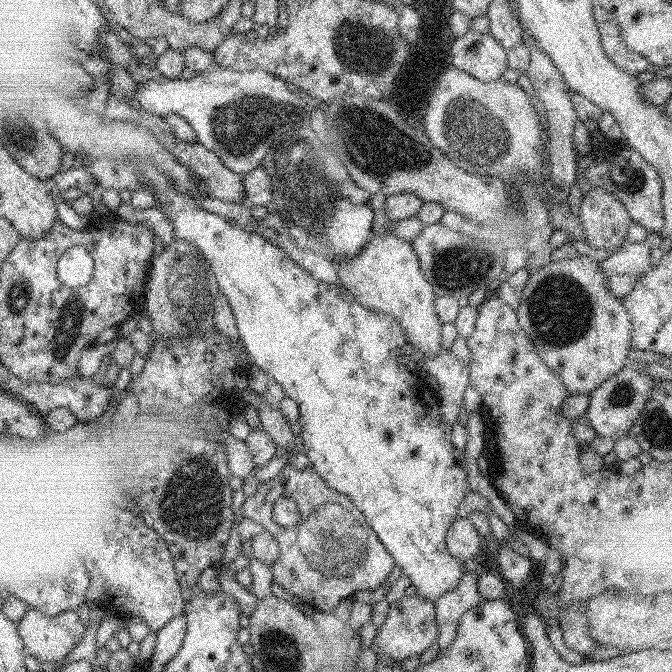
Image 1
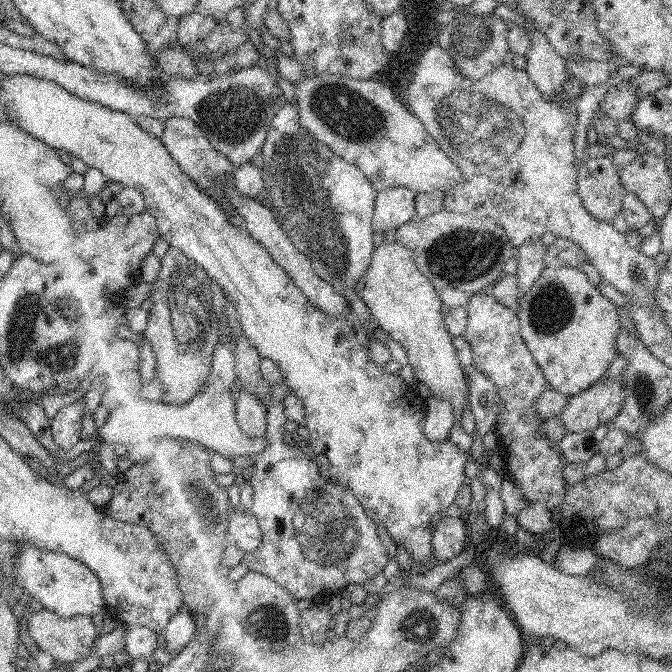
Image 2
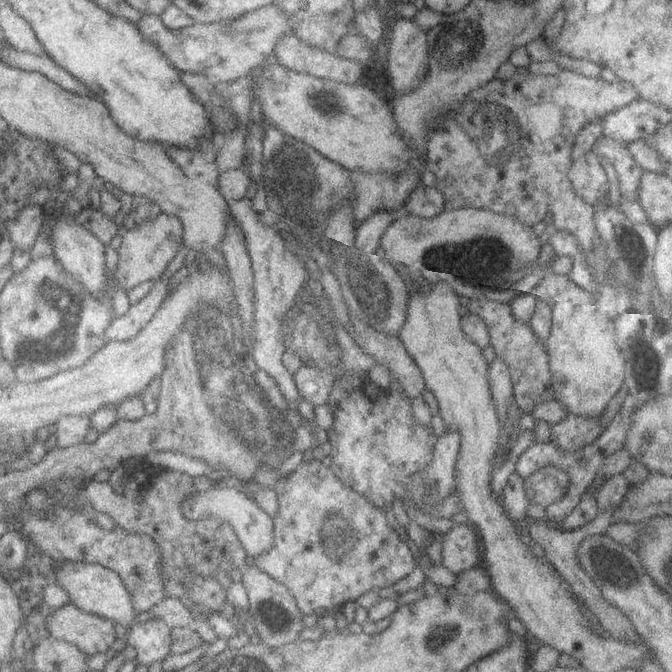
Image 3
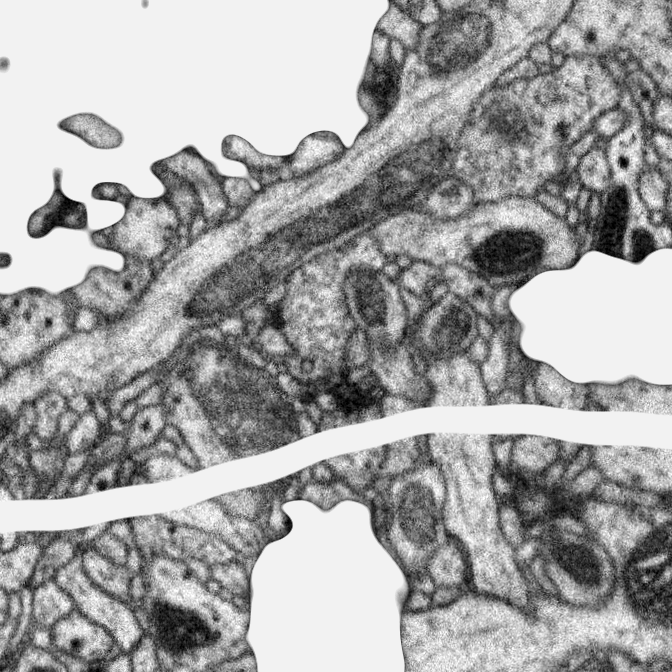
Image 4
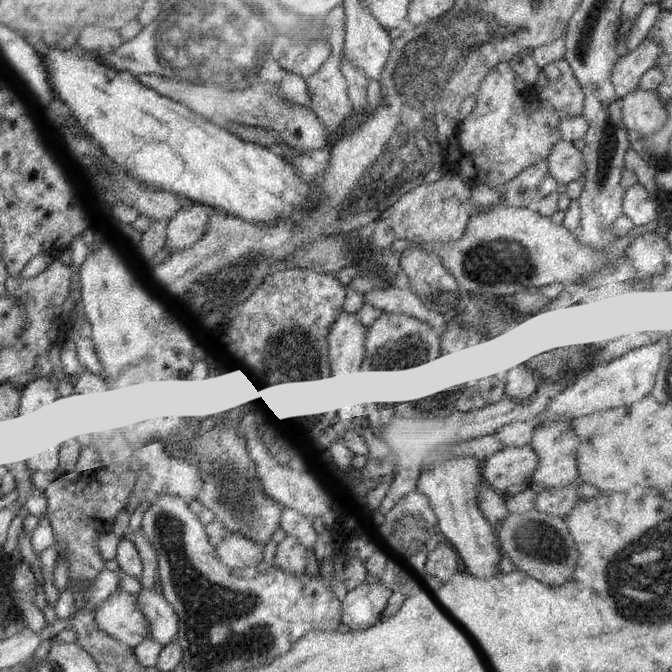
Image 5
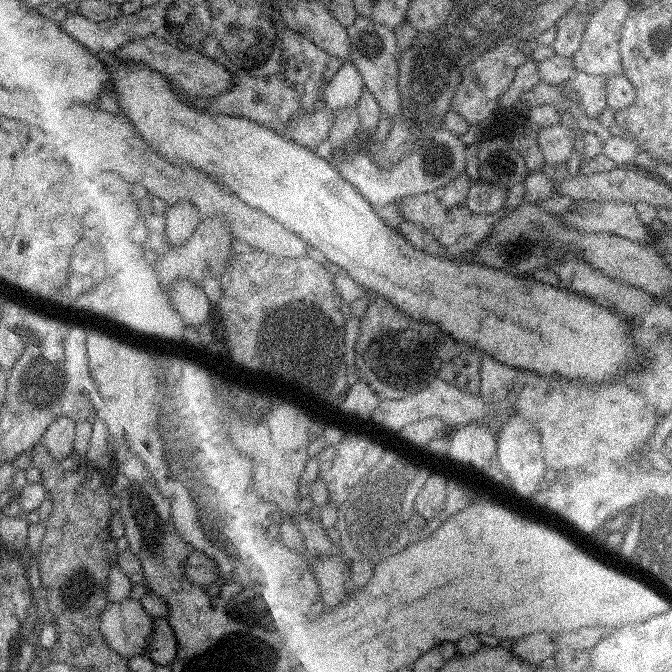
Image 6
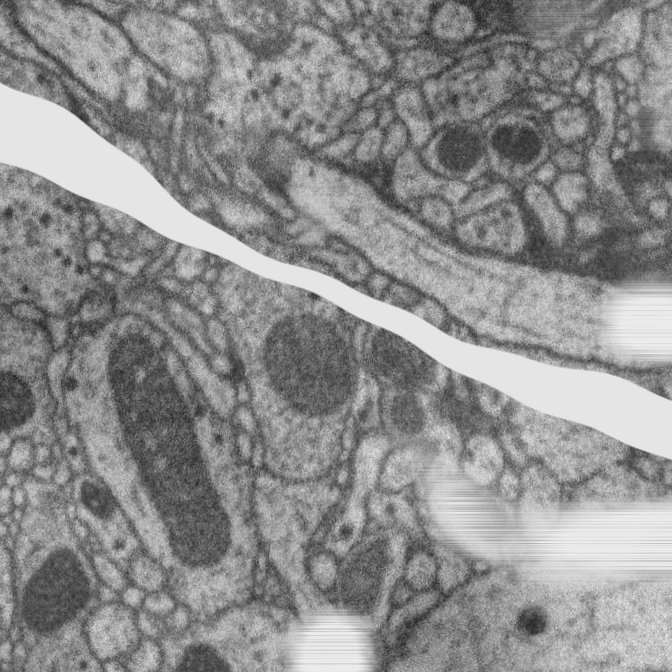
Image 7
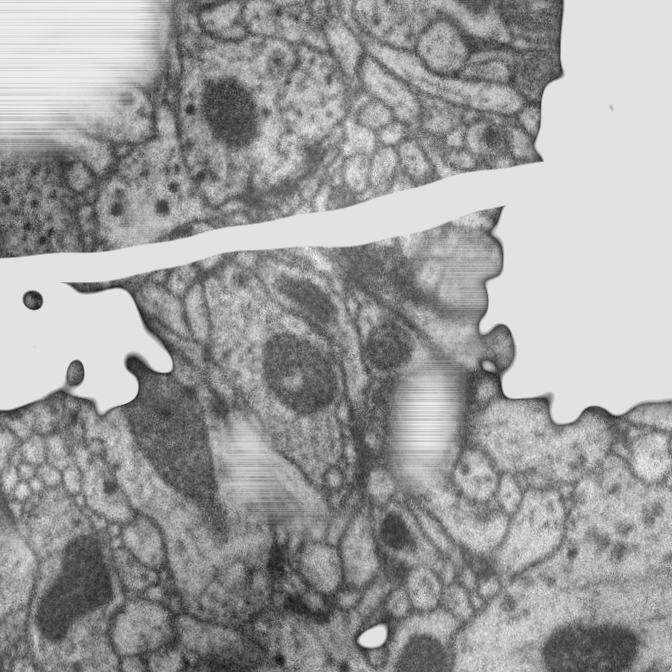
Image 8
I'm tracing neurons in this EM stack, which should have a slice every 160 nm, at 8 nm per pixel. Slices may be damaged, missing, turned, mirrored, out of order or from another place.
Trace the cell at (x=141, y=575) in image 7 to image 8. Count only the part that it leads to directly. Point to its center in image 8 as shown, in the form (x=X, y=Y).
(x=142, y=538)

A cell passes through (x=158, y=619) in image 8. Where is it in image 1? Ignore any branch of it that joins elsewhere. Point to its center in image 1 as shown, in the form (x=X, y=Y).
(x=48, y=639)

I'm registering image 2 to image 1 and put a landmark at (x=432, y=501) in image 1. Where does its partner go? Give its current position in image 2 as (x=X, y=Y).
(x=428, y=494)

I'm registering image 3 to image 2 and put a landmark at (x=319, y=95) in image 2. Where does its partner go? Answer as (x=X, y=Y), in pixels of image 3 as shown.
(x=309, y=98)

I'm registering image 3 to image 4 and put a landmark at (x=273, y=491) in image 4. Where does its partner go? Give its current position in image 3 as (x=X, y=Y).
(x=285, y=480)

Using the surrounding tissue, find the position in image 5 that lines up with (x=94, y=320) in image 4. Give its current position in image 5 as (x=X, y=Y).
(x=103, y=315)

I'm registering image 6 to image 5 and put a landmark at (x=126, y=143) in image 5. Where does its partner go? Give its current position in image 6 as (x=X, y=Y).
(x=142, y=114)

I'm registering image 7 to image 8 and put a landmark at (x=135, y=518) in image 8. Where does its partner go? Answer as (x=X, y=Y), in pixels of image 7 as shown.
(x=122, y=521)

